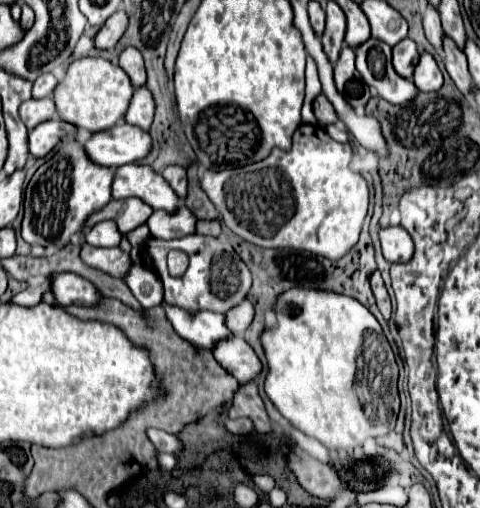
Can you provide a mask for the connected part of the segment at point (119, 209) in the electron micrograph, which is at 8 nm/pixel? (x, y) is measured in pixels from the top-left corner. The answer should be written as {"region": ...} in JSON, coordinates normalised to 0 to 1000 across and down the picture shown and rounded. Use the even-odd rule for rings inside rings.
{"region":[[[273,388],[273,392],[252,392],[252,396],[227,396],[227,404],[219,404],[219,411],[194,419],[194,427],[185,427],[185,435],[177,435],[181,447],[219,435],[219,431],[235,431],[248,447],[252,459],[265,459],[281,447],[290,447],[294,439],[302,439],[310,431],[310,423],[319,419],[319,411],[294,396],[290,388]]]}

